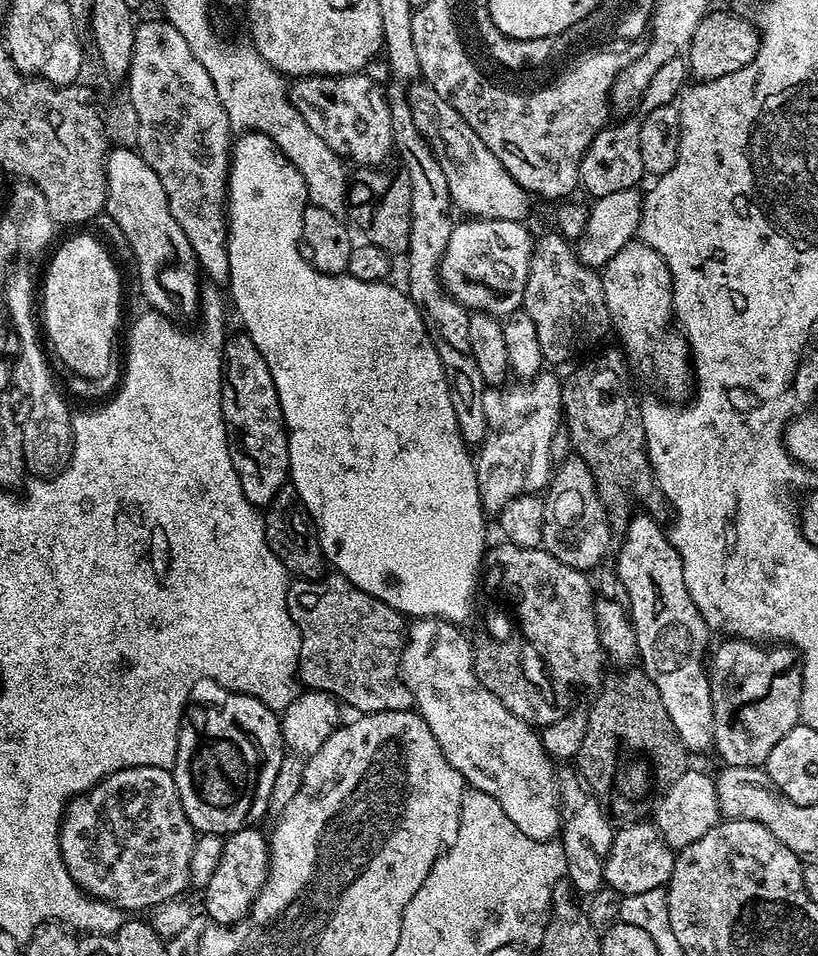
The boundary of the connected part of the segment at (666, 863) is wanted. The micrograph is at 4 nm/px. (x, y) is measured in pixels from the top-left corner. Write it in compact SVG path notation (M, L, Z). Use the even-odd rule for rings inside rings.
M643 820L623 825L615 831L604 861L605 885L623 897L665 887L673 874L675 853L653 823Z

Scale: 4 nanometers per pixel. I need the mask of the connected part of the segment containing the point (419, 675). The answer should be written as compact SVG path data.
M421 616L413 619L407 625L402 671L404 673L404 681L408 683L408 689L412 692L415 711L426 722L426 726L430 726L430 734L434 734L438 746L442 746L442 750L446 754L450 766L454 766L454 770L458 770L458 774L465 782L471 785L475 791L485 792L496 799L502 806L502 810L506 810L506 818L510 818L510 822L514 822L514 826L518 826L518 830L522 830L524 834L535 840L551 841L562 828L560 789L558 787L558 776L554 768L552 772L552 767L554 767L553 761L544 752L544 747L540 741L540 732L533 725L526 723L522 718L518 718L510 710L506 710L506 706L502 706L502 702L498 702L498 698L494 698L494 694L490 694L490 690L486 690L486 686L482 686L482 682L476 673L473 641L468 641L460 631L461 629L453 624L451 620L442 620L438 616Z

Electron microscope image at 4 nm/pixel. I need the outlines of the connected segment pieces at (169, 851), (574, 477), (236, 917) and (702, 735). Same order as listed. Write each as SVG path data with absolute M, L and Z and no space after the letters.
M154 766L123 768L105 776L89 792L72 797L60 820L60 853L70 878L95 900L105 900L128 914L143 913L143 908L155 910L159 904L185 895L197 839L196 829L182 810L171 771Z
M570 454L565 460L561 461L559 468L553 473L548 492L552 494L553 502L550 500L545 503L542 546L558 561L564 562L568 566L574 566L575 569L583 572L590 571L589 569L605 556L610 546L612 520L610 516L608 518L609 509L600 497L596 480L590 474L585 460L578 455Z
M249 826L231 833L224 840L221 858L210 882L202 889L207 919L216 926L236 924L252 908L262 886L268 877L269 837L264 836L255 826Z
M632 516L627 528L623 529L624 541L620 544L620 553L616 556L616 576L628 595L626 607L632 617L635 628L639 659L643 662L642 671L654 682L660 695L659 707L666 713L668 720L674 722L674 730L678 730L678 738L684 743L689 753L704 752L713 747L712 727L712 686L709 673L706 671L706 656L708 635L710 629L704 616L698 610L694 598L690 598L690 590L686 586L686 574L682 570L682 558L672 545L669 533L664 532L655 524L653 517Z

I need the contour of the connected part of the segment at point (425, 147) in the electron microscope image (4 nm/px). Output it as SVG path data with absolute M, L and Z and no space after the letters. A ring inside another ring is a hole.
M388 88L386 95L388 97L388 109L390 110L390 118L392 119L392 143L394 145L395 155L400 155L399 163L406 170L406 174L410 178L410 190L412 191L412 221L410 222L410 242L408 243L408 250L406 253L406 259L408 259L408 288L406 287L406 295L409 300L415 304L417 310L420 312L420 319L422 321L423 331L426 333L428 339L430 340L432 337L436 336L436 332L440 332L440 340L444 340L444 344L452 345L452 348L456 349L456 352L460 352L460 356L464 356L466 354L472 354L472 347L470 346L470 322L468 321L468 317L470 315L469 309L463 308L463 306L452 299L451 296L448 295L444 290L444 285L440 283L440 259L442 258L442 254L446 248L446 242L450 238L450 230L452 229L452 225L454 223L454 217L452 217L452 212L454 213L454 205L452 202L452 195L448 192L448 187L446 186L446 176L442 174L442 168L438 166L438 162L436 161L436 155L432 153L432 147L428 144L428 139L420 133L418 130L418 126L414 126L414 118L412 117L412 106L409 100L409 97L406 95L404 97L404 92L400 88Z

